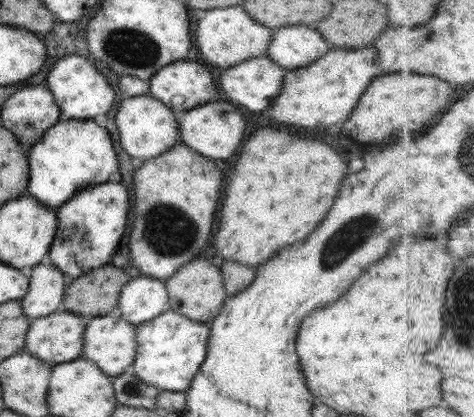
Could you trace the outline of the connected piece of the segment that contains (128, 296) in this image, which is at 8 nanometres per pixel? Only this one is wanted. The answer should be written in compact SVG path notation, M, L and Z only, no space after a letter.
M139 275L121 288L116 314L130 324L140 325L158 316L165 302L167 294L163 281Z

